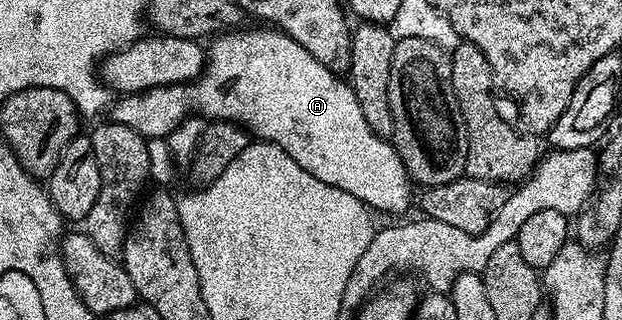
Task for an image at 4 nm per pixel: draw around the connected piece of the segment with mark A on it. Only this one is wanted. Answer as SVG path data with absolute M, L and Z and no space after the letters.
M242 28L237 32L227 32L217 35L209 43L204 73L199 78L195 78L193 82L185 82L183 86L158 86L154 90L144 90L141 94L127 94L119 97L109 107L109 117L113 121L132 128L147 140L162 137L162 139L165 139L167 136L173 134L177 126L183 125L189 119L186 117L193 110L198 114L203 114L206 120L234 122L236 125L241 126L243 130L253 135L255 139L269 142L271 147L283 150L286 157L291 158L294 161L294 165L300 167L304 174L309 174L313 181L323 182L327 188L332 190L348 192L351 198L355 198L358 203L369 208L371 211L383 210L386 214L404 213L410 206L410 186L412 187L410 174L404 168L404 164L400 160L397 150L394 149L393 141L376 136L376 132L372 132L372 128L368 128L368 120L364 120L364 112L360 112L360 100L356 100L356 92L350 87L349 81L345 77L332 73L328 68L324 68L324 64L320 64L320 60L316 60L316 56L312 56L312 52L307 52L305 48L300 48L300 44L296 44L296 40L292 40L287 34L283 34L281 30L277 28L262 28L266 30L246 29Z

